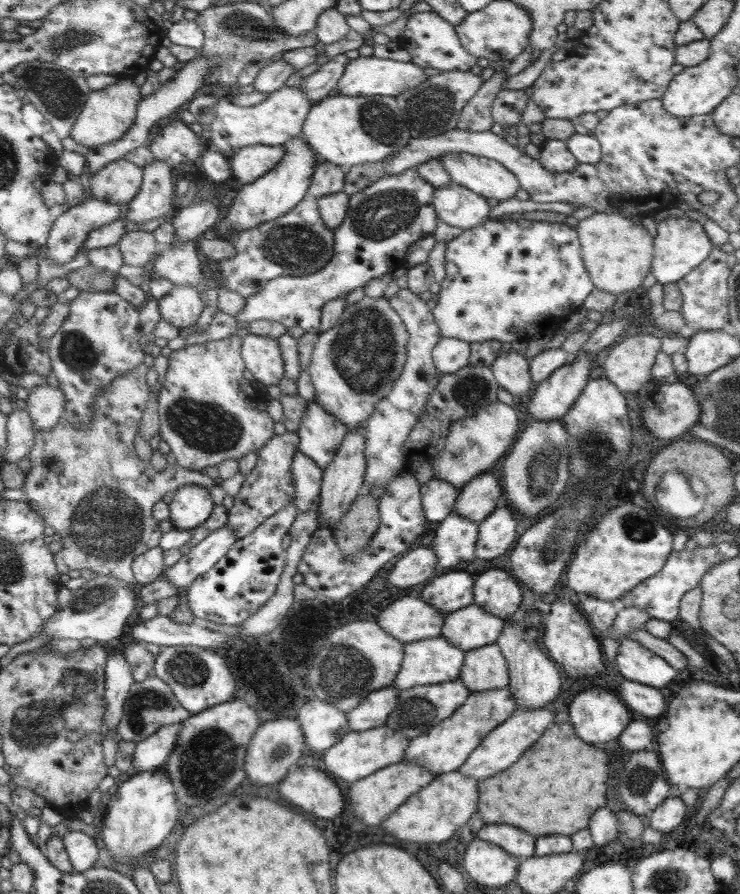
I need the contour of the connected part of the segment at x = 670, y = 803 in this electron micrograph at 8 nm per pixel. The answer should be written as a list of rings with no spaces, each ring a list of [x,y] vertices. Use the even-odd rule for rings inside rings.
[[[668,797],[650,814],[650,818],[647,818],[647,824],[650,824],[654,830],[666,834],[666,832],[672,832],[676,826],[682,823],[688,812],[686,812],[686,804],[679,797]]]

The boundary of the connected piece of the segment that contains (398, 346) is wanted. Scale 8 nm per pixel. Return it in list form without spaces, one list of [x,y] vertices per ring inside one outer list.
[[[383,297],[364,298],[354,304],[346,304],[344,312],[336,326],[319,332],[314,344],[310,365],[307,371],[314,385],[314,400],[322,410],[338,418],[349,430],[364,428],[376,403],[392,389],[396,379],[400,377],[406,361],[406,345],[409,341],[408,330],[396,310],[392,310],[388,300]]]

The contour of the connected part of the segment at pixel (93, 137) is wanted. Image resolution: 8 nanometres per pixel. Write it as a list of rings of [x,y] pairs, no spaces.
[[[132,77],[119,78],[117,82],[102,90],[90,90],[83,110],[70,129],[70,138],[76,144],[86,146],[89,150],[96,148],[96,146],[104,146],[108,142],[120,140],[133,126],[140,100],[140,86],[134,82]]]

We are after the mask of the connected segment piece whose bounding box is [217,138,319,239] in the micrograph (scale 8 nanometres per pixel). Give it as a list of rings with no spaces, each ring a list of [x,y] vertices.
[[[292,138],[282,145],[284,158],[280,158],[274,169],[266,172],[264,176],[243,185],[236,197],[231,200],[232,204],[226,207],[223,219],[217,223],[220,238],[230,238],[230,234],[236,230],[252,230],[262,222],[280,218],[307,195],[314,166],[319,159],[304,138]]]

